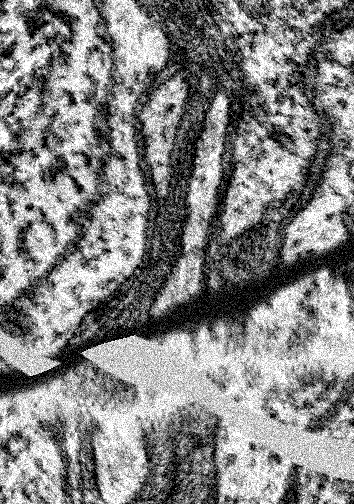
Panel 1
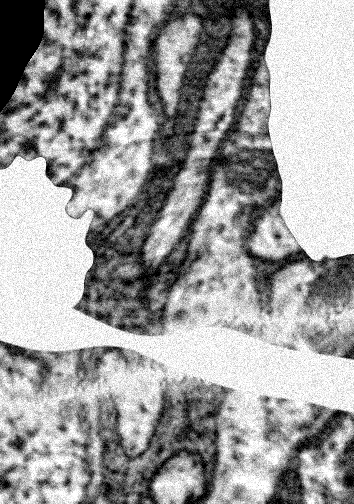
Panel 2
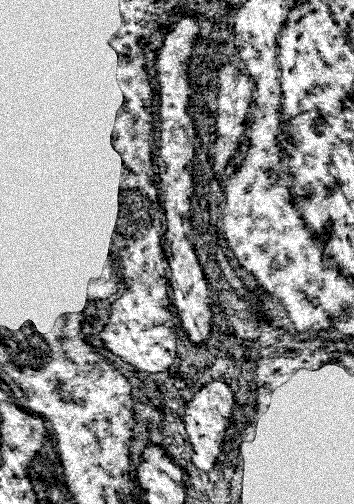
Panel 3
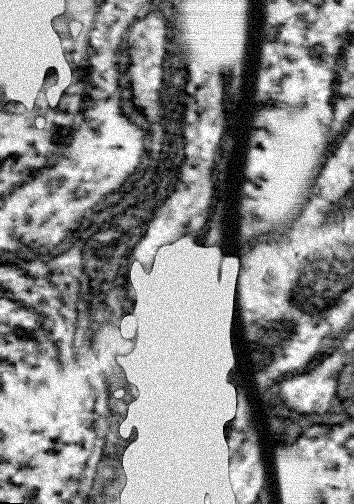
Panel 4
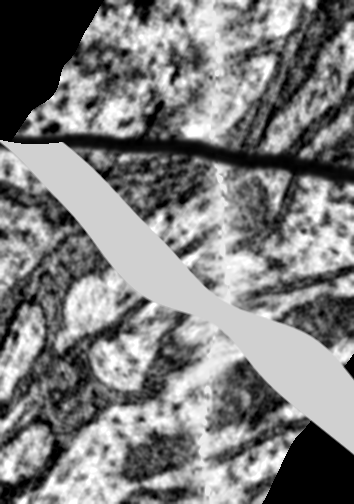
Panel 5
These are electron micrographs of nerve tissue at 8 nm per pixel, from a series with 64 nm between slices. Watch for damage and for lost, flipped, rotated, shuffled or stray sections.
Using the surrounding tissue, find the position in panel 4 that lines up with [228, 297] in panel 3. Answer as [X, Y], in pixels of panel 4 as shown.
[127, 226]

